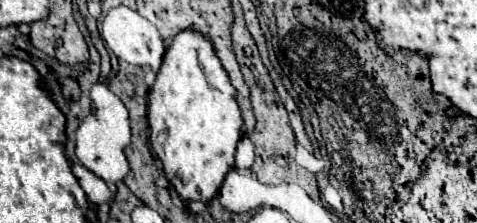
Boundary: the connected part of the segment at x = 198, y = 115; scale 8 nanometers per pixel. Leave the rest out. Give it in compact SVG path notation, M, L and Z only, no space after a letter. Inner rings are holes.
M182 31L168 45L148 95L148 143L162 161L168 183L184 203L212 201L234 165L234 151L242 137L236 91L220 59L216 59L212 43L200 33Z

